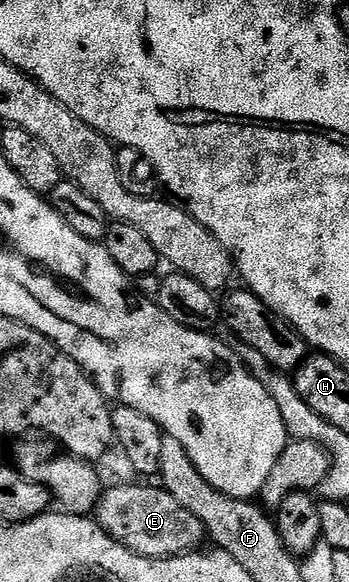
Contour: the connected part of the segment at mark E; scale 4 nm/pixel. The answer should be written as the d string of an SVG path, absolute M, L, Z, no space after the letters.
M120 483L103 492L100 496L100 503L94 512L96 524L109 535L114 541L121 543L126 549L138 553L147 559L173 559L179 555L187 555L195 552L200 542L205 542L206 532L202 521L190 513L190 509L178 505L174 497L165 491L163 486L143 487L140 483Z

